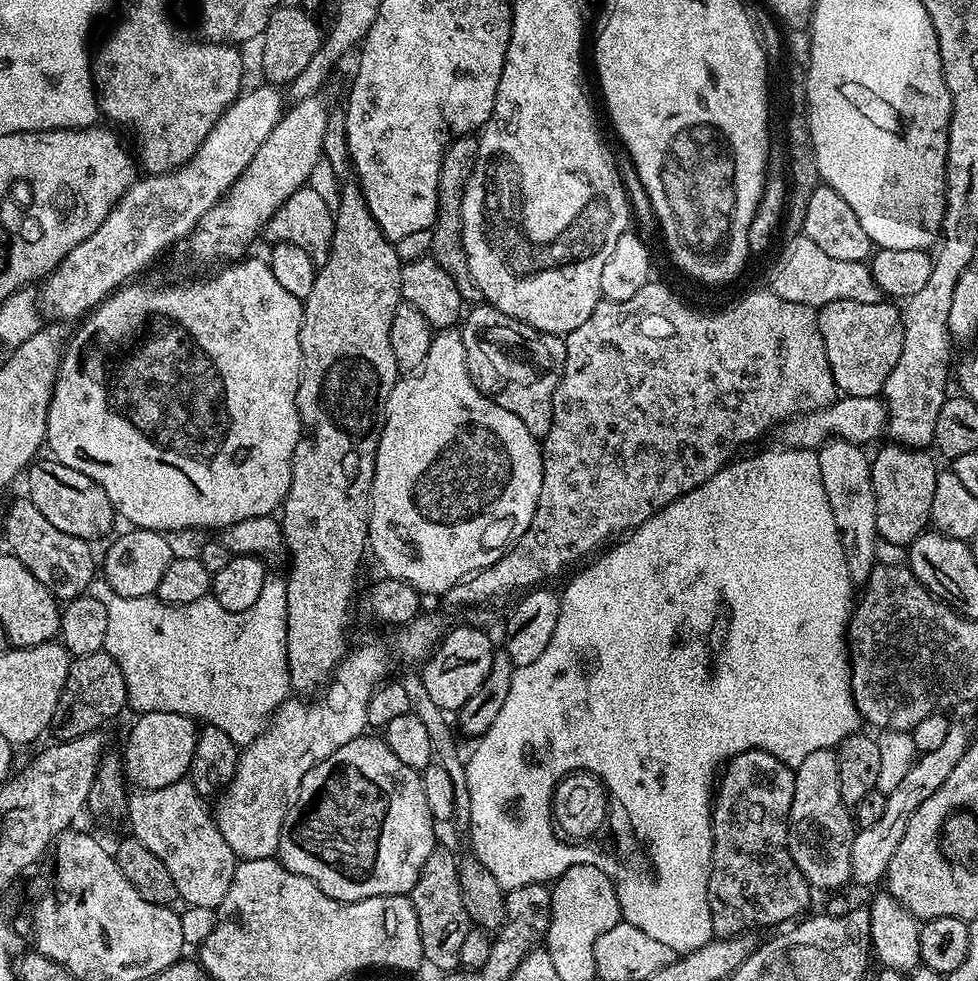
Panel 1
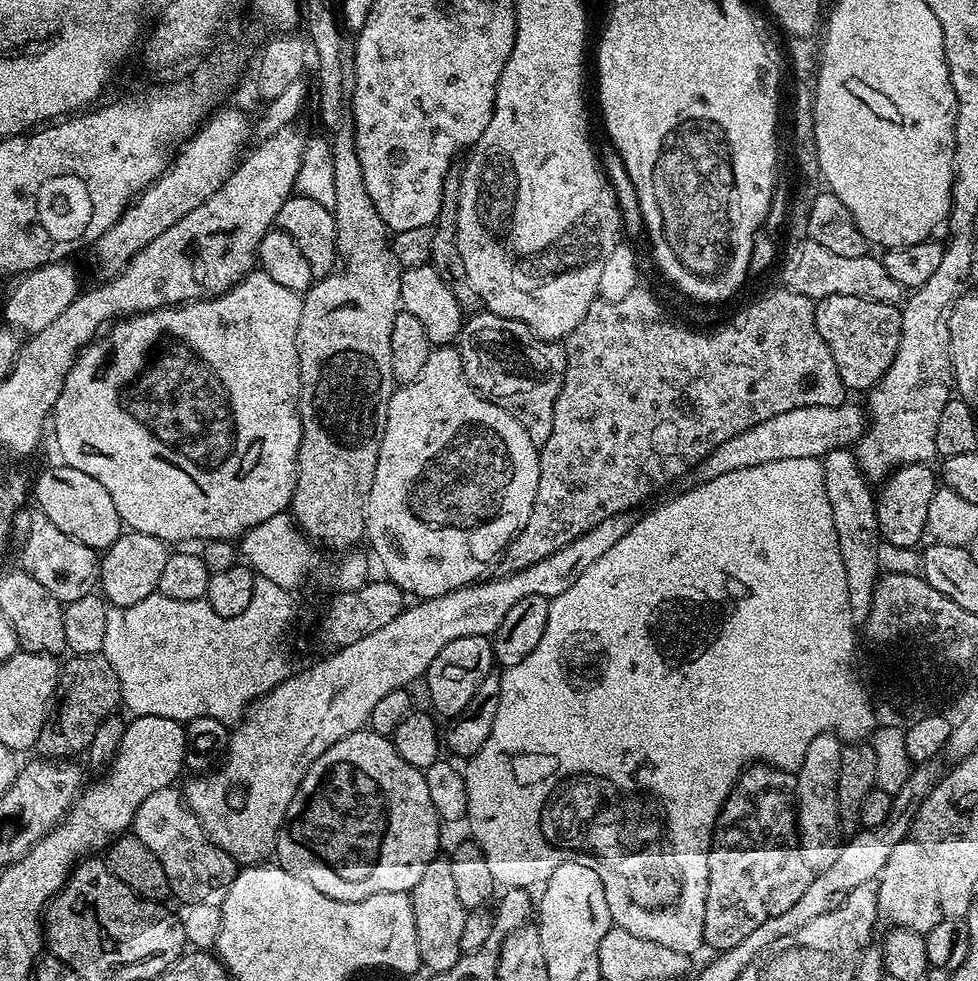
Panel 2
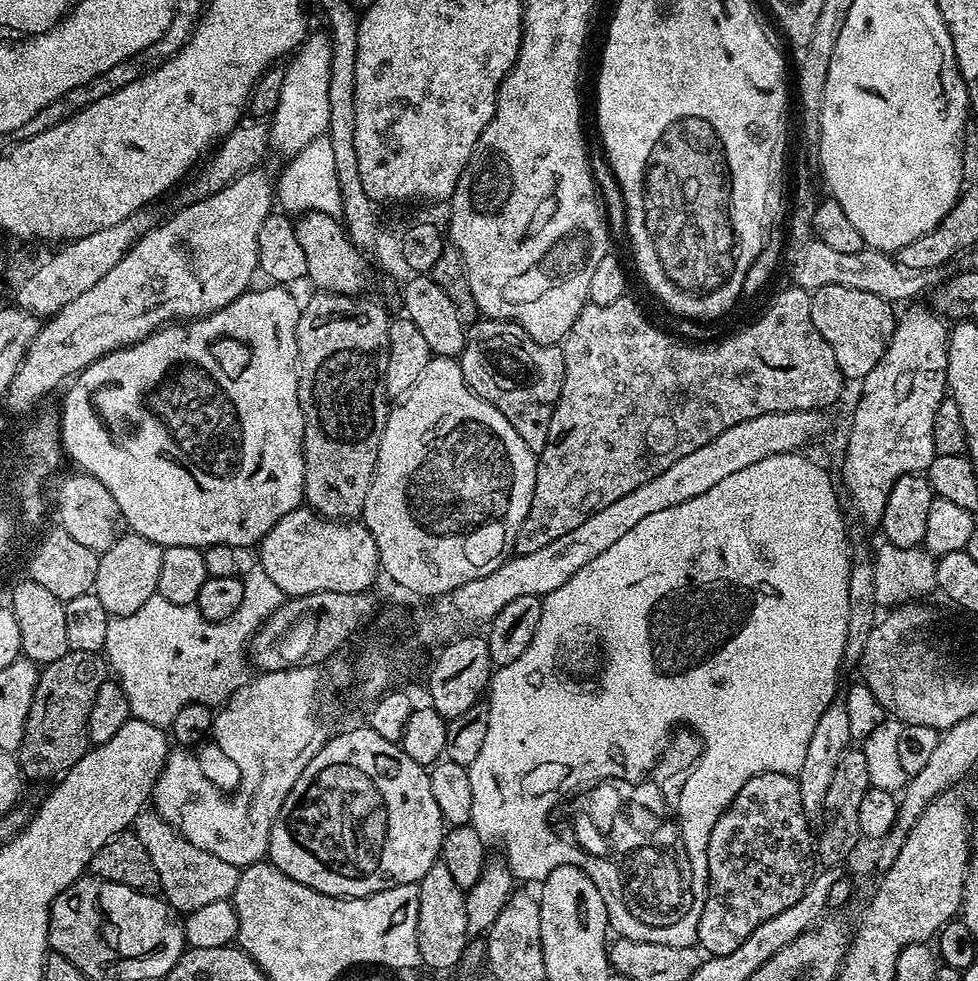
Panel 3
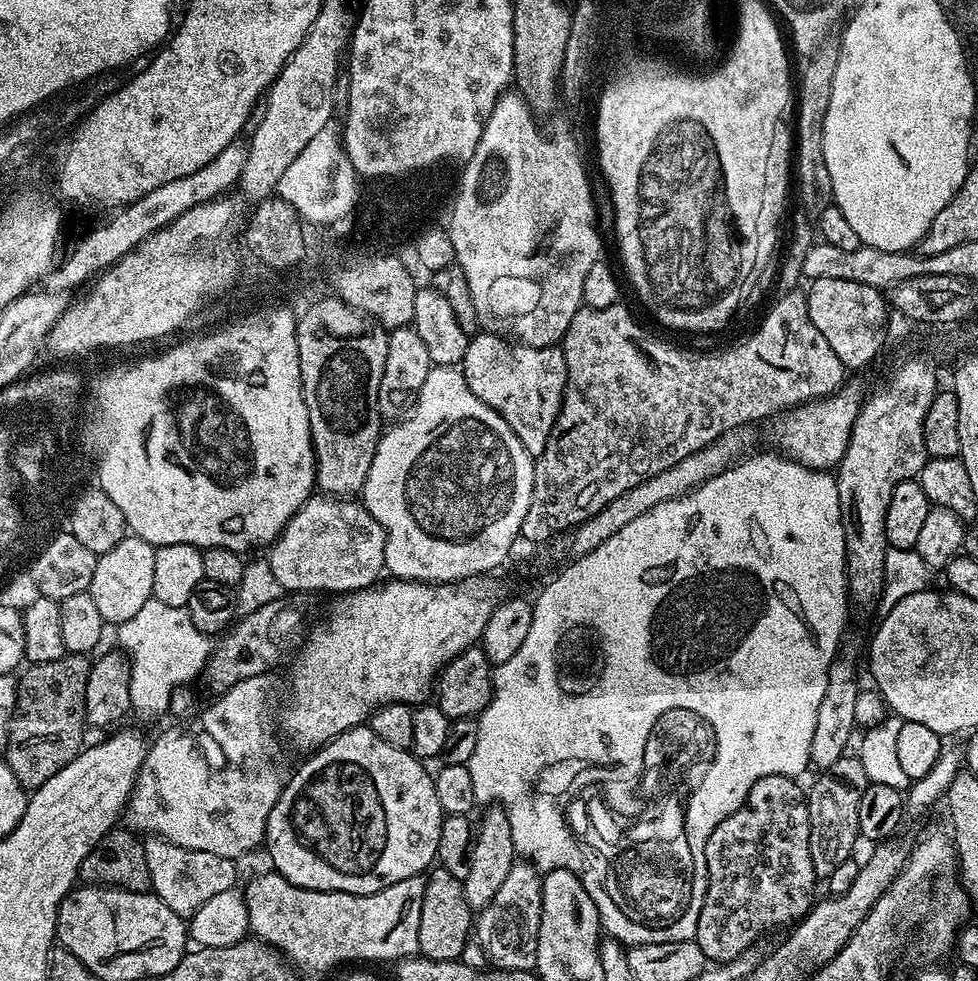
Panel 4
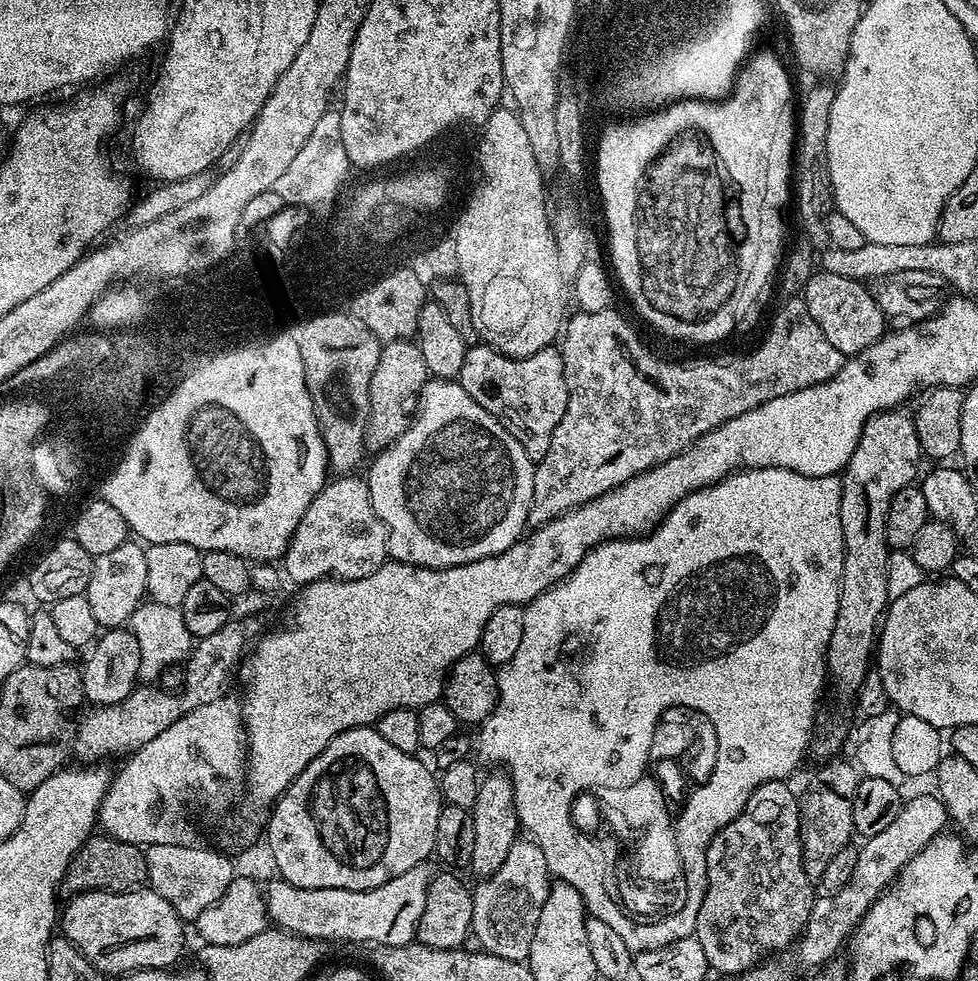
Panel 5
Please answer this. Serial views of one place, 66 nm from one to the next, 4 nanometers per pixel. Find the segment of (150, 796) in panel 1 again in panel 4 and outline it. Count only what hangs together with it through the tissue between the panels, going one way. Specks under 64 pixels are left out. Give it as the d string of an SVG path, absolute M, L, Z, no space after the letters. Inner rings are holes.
M149 835L144 840L146 850L146 866L150 866L151 891L174 914L190 918L210 898L222 894L222 890L237 887L236 867L233 861L218 858L218 854L210 854L202 850L186 850L182 846L174 846L160 836Z

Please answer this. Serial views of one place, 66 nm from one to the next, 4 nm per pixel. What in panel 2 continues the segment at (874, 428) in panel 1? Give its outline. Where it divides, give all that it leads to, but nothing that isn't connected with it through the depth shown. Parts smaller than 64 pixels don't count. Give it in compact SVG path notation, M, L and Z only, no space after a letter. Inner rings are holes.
M845 402L838 406L802 406L794 410L786 410L786 414L774 414L774 418L766 418L764 422L758 422L754 426L750 426L746 430L742 430L738 434L734 434L734 438L726 438L726 442L722 442L722 446L718 446L710 455L704 457L698 465L698 473L700 472L699 479L701 481L713 480L722 474L730 474L730 470L746 470L746 466L762 466L762 462L778 462L782 458L823 458L827 452L833 452L835 448L848 448L855 445L866 427L866 412L863 407L860 408L851 402Z

